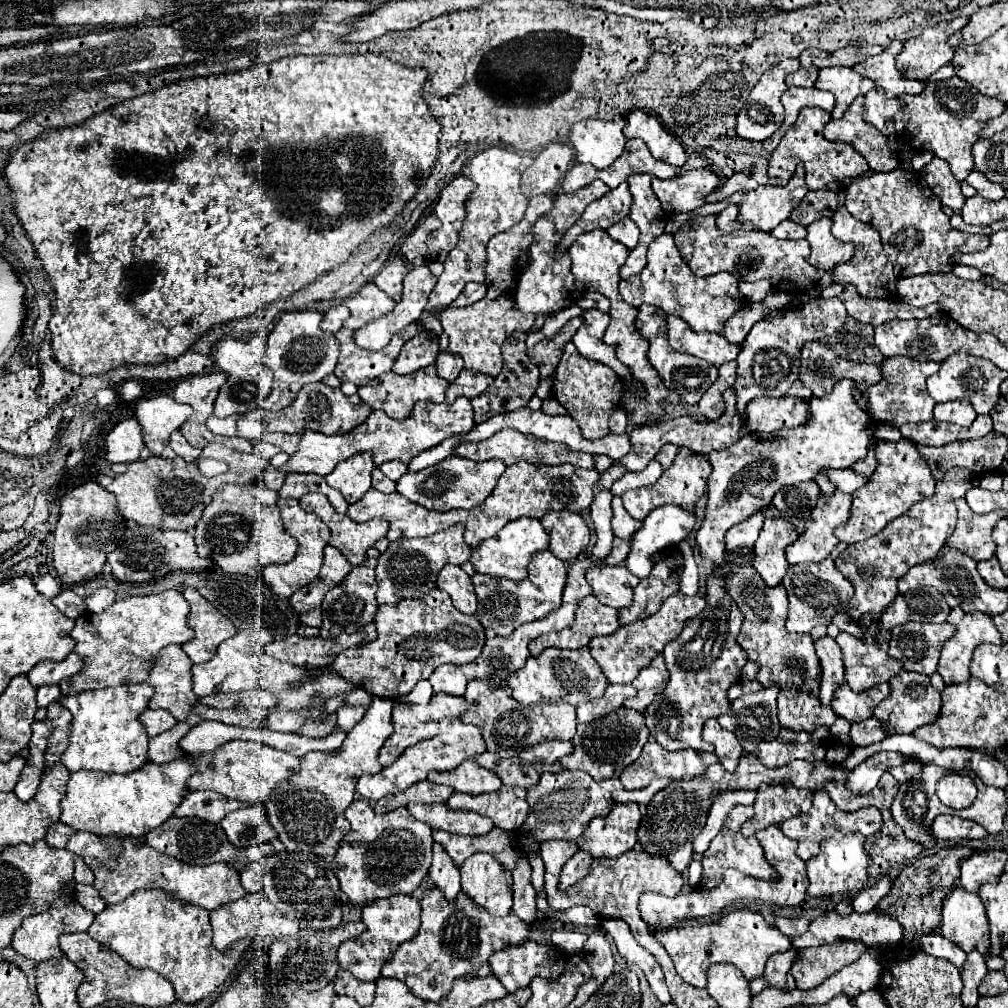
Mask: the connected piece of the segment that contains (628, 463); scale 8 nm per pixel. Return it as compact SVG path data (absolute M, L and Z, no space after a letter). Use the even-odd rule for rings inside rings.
M733 388L725 390L723 398L725 398L725 414L719 420L713 420L713 422L697 422L697 420L693 420L689 416L681 416L681 418L673 418L673 420L663 420L659 424L637 426L635 430L629 432L631 452L629 452L629 456L625 456L621 460L621 464L625 464L625 468L631 470L631 472L643 470L655 458L655 454L661 450L661 446L665 446L665 444L685 446L685 448L689 448L693 452L701 452L701 454L733 446L737 442L739 430L743 428L745 422L735 412L735 394L733 394Z

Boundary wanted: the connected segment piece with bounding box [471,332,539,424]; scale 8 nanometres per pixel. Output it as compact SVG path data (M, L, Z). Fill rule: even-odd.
M513 332L507 336L505 344L501 346L501 354L503 354L503 370L497 374L497 378L489 384L489 388L471 400L473 410L475 410L475 420L485 422L495 414L503 414L503 412L513 412L517 408L527 406L527 402L531 400L531 396L535 394L537 386L539 386L539 368L529 360L529 356L525 354L525 338L527 332Z

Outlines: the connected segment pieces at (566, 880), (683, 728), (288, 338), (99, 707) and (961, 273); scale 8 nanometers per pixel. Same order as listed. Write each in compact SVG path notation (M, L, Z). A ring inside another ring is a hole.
M577 850L563 866L561 870L561 888L569 888L573 886L577 880L581 880L583 876L589 874L589 868L591 868L591 862L593 858L589 856L589 852L585 850Z
M711 574L707 580L707 606L701 612L701 616L695 616L693 620L689 620L689 624L685 624L681 636L677 636L673 642L669 642L665 646L663 656L667 662L667 670L671 672L671 678L669 678L669 684L667 684L663 696L655 696L651 706L645 710L645 720L649 724L649 732L665 750L695 748L695 750L713 752L713 746L703 742L701 730L703 730L703 724L707 718L717 718L717 716L721 716L721 712L729 712L727 690L729 690L729 686L733 686L735 682L741 680L739 678L741 668L747 662L745 652L741 652L741 648L737 648L739 630L741 630L741 612L737 612L737 606L733 604L733 600L729 600L729 596L725 596L723 580L715 574Z
M285 312L281 314L279 322L275 324L273 332L269 334L269 346L267 354L263 358L263 364L273 372L273 388L269 396L259 404L263 410L279 412L295 400L297 392L309 384L309 382L321 382L327 374L335 370L337 358L339 358L339 344L337 338L329 332L323 332L319 328L323 320L323 314L319 312Z
M121 684L117 688L87 690L75 695L61 695L59 702L72 714L69 746L61 762L69 772L101 770L101 772L133 772L147 762L145 728L139 722L139 712L147 708L151 684Z
M957 264L957 268L953 268L953 274L959 278L965 278L965 280L983 280L983 274L977 272L977 268L973 268L973 266Z

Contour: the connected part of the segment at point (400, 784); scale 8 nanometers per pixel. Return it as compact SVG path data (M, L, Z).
M443 718L439 724L439 734L433 736L433 740L421 740L415 746L407 748L391 766L383 768L379 774L373 776L361 776L357 782L357 792L371 804L375 804L379 798L405 790L415 782L421 782L427 778L427 774L431 770L453 770L457 768L463 760L473 758L475 754L483 754L485 748L485 740L481 736L481 728L471 726L471 724L463 724L457 718Z

